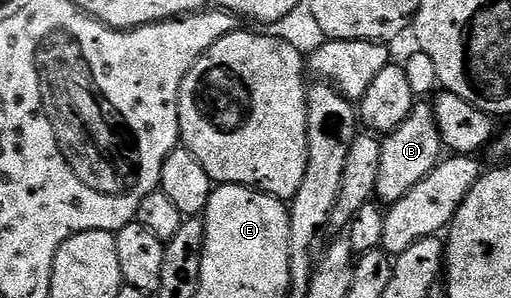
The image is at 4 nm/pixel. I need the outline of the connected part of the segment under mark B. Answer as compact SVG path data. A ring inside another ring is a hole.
M427 102L414 103L407 119L382 139L374 192L376 199L385 206L394 204L417 186L440 163L442 156L443 145L432 105Z

